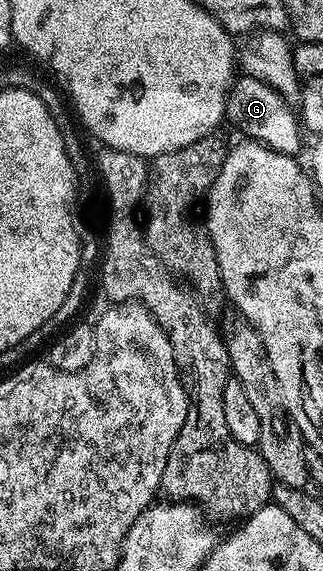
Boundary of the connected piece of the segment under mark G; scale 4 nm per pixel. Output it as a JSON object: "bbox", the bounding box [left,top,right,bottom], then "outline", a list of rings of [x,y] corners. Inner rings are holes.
{"bbox":[227,76,301,155],"outline":[[[246,76],[236,77],[231,84],[231,90],[227,94],[228,123],[232,122],[240,130],[244,139],[259,142],[271,150],[282,154],[298,155],[299,134],[301,135],[301,122],[296,111],[291,111],[292,103],[281,97],[273,88],[256,78]]]}

